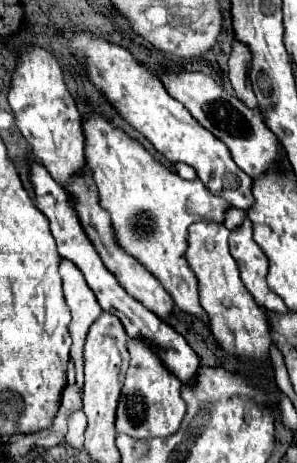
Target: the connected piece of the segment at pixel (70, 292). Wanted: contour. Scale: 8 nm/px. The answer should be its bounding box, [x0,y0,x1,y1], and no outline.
[59,260,103,386]

